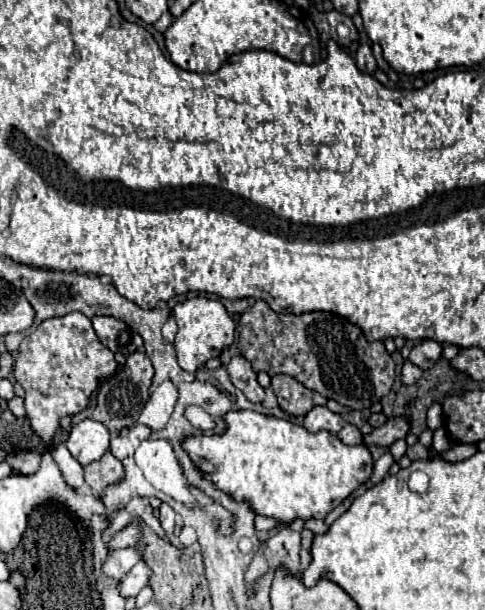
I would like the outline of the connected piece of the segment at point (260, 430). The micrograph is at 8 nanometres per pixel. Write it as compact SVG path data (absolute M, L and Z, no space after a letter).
M253 410L229 412L225 416L227 432L221 436L195 436L183 442L183 448L189 452L193 462L207 474L207 478L223 492L231 494L237 500L249 500L257 514L273 516L283 524L293 522L295 518L325 518L335 506L339 506L347 496L359 490L373 472L373 456L365 444L347 446L331 432L307 432L303 426L293 424L283 418L263 416Z

